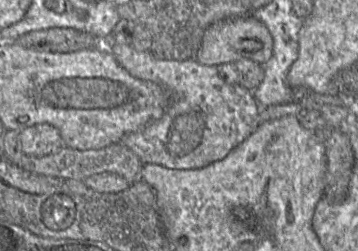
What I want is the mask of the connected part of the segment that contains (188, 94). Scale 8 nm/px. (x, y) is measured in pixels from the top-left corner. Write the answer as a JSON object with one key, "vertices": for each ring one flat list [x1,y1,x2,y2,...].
{"vertices":[[113,36,105,46,132,76,154,82,168,94,169,106,164,115,122,140,143,164,158,164,169,169,203,168,225,158,259,126,259,104,253,92,239,84,226,83,216,67,202,65,195,59,159,60,150,52,137,50]]}

